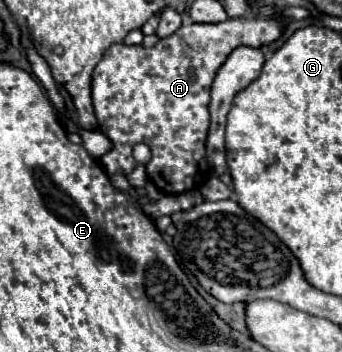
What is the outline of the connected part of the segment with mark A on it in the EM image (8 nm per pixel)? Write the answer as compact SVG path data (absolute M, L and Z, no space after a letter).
M281 16L275 18L229 18L219 24L183 24L169 38L159 40L153 48L143 46L125 46L113 44L101 62L93 70L91 80L91 98L95 116L99 122L99 132L105 134L113 148L99 158L105 172L111 174L129 174L137 162L131 154L137 142L145 142L151 148L151 162L145 166L147 178L165 194L183 194L203 184L209 176L209 164L205 158L205 140L209 130L209 88L215 78L215 72L227 60L227 56L241 46L241 42L249 42L251 48L261 48L277 38L281 38L285 30L285 20Z

